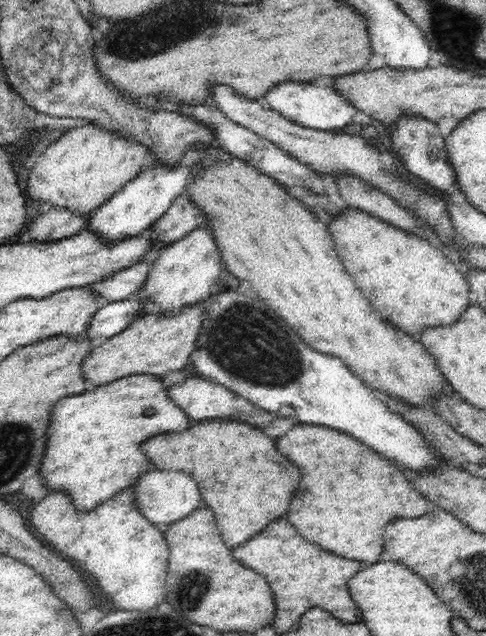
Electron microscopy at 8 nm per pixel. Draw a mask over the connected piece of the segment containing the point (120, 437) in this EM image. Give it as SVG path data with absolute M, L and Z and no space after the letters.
M127 375L110 383L86 390L78 395L60 399L52 408L47 451L38 474L44 476L47 492L64 491L82 512L92 511L97 505L111 499L116 493L136 483L148 471L150 461L140 451L140 445L158 433L180 433L190 427L188 415L178 411L170 401L168 387L155 375Z

